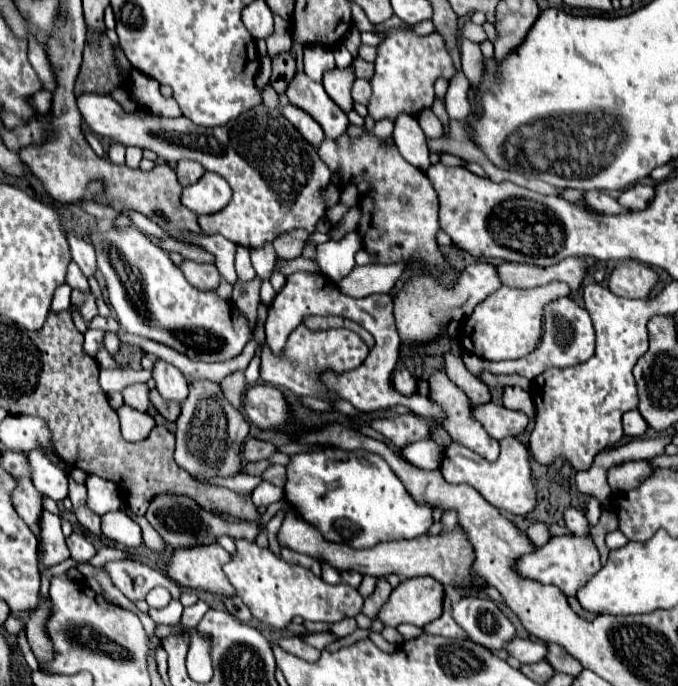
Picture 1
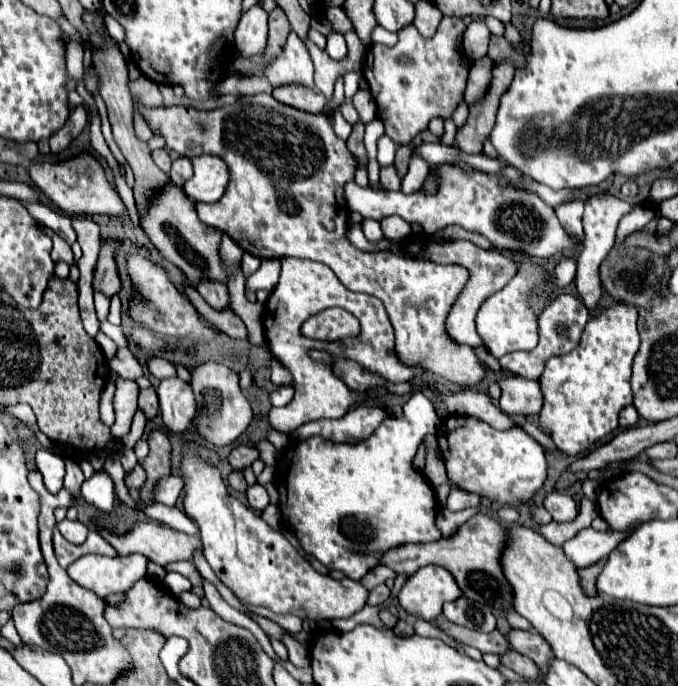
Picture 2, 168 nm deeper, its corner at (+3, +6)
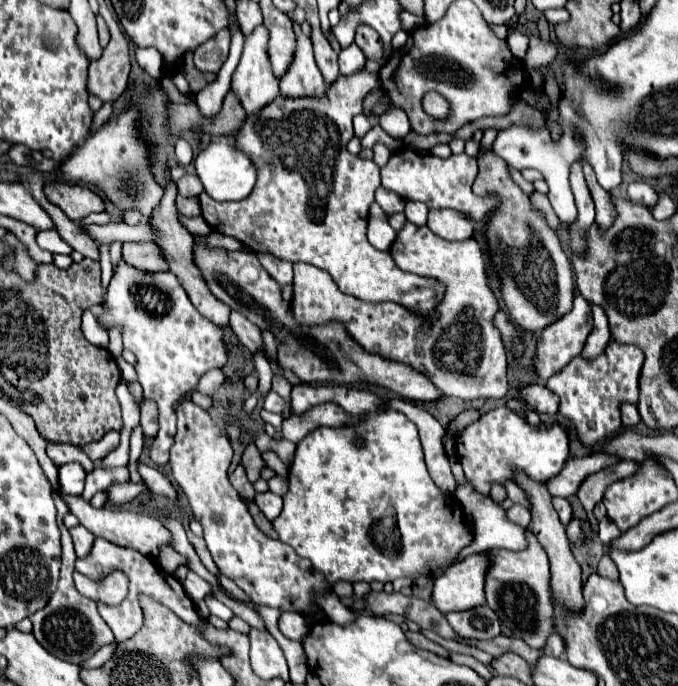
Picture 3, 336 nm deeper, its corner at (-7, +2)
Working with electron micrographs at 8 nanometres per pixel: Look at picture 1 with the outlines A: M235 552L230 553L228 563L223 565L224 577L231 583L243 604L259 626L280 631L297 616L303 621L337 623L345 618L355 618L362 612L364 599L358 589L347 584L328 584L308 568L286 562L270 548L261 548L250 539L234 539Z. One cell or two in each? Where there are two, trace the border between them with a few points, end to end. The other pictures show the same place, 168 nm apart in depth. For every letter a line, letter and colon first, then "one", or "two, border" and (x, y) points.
A: one

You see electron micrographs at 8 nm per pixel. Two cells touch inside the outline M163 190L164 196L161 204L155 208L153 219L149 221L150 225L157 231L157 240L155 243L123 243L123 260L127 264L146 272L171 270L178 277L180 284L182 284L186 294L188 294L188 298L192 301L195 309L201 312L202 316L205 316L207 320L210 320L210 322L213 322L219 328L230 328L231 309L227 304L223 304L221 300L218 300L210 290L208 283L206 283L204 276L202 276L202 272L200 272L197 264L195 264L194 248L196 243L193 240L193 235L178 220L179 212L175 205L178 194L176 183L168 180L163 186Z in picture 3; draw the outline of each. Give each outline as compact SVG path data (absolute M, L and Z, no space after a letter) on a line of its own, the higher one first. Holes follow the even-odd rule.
M168 180L163 186L164 196L161 200L161 204L155 208L153 213L153 219L149 221L150 225L157 231L157 240L155 244L162 250L162 255L166 258L169 270L178 277L180 284L184 287L188 298L192 301L195 309L201 312L202 316L205 316L207 320L216 324L219 328L230 328L230 314L231 309L227 304L223 304L221 300L218 300L214 293L210 290L208 283L202 272L198 269L194 259L195 241L193 235L189 230L184 228L183 224L180 224L178 220L178 210L176 209L175 201L178 194L176 183Z
M125 242L122 257L127 264L146 272L158 272L169 269L162 250L155 243Z

